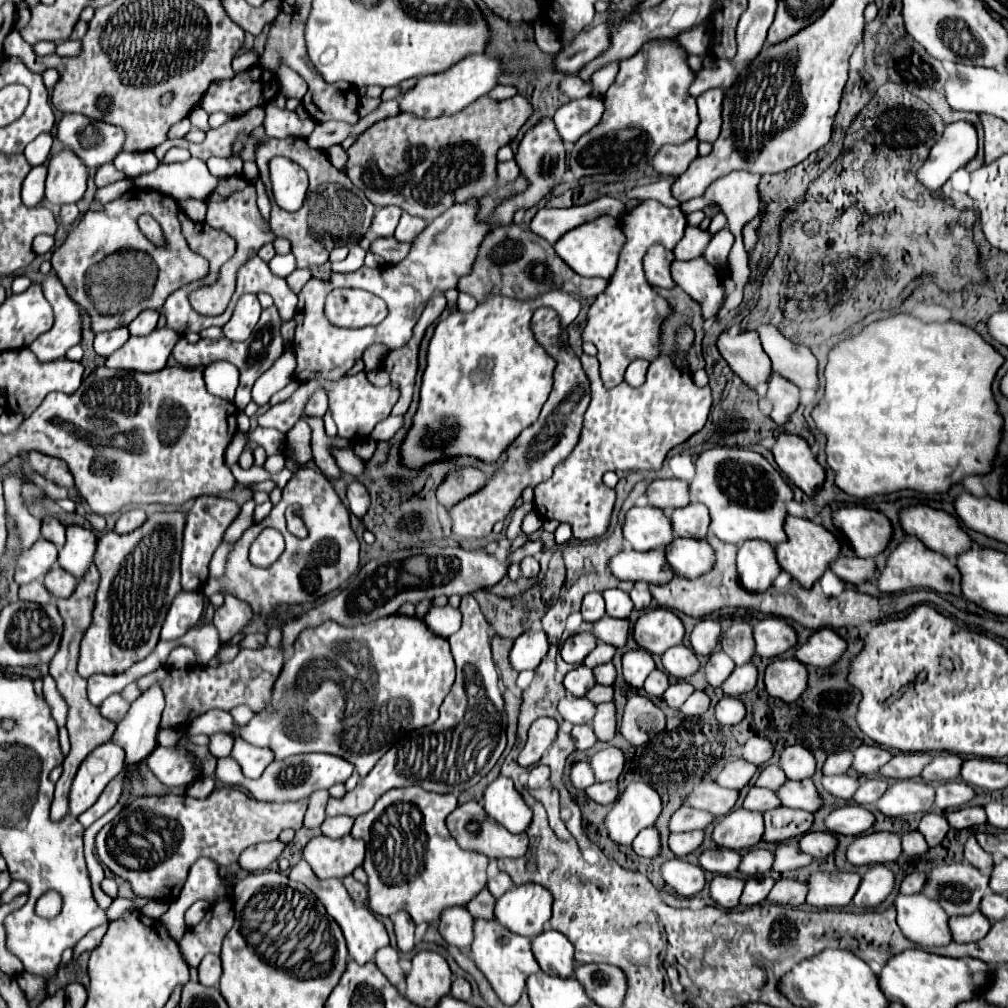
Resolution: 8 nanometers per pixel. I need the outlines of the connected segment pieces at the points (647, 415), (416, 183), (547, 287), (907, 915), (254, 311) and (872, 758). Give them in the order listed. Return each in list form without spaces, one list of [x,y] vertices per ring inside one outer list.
[[[683,328],[677,338],[677,356],[659,356],[651,362],[647,380],[639,388],[631,388],[629,384],[619,384],[607,390],[599,378],[599,362],[593,356],[583,354],[581,364],[585,374],[589,376],[591,384],[591,402],[585,414],[585,424],[581,428],[581,436],[573,452],[555,468],[553,476],[535,488],[535,512],[545,520],[559,520],[573,528],[573,536],[579,540],[589,540],[603,536],[611,524],[611,512],[615,506],[616,495],[614,489],[603,487],[603,475],[609,470],[659,470],[667,452],[685,440],[689,440],[695,432],[699,432],[709,416],[711,410],[711,390],[709,386],[697,388],[687,372],[687,360],[683,352],[693,344],[693,330]]]
[[[487,94],[453,116],[431,120],[411,114],[373,124],[347,150],[347,176],[365,192],[375,206],[399,206],[411,216],[433,220],[455,202],[485,196],[497,186],[497,150],[509,144],[531,118],[533,106],[527,98],[493,100]]]
[[[509,224],[489,232],[489,236],[483,240],[479,248],[479,256],[473,272],[459,280],[457,290],[471,294],[477,302],[485,302],[489,294],[531,300],[551,290],[561,290],[567,294],[575,294],[579,298],[589,298],[589,296],[597,296],[601,290],[605,290],[605,286],[607,280],[603,278],[577,276],[577,272],[573,272],[559,256],[555,258],[555,250],[545,238],[517,224]]]
[[[923,894],[895,898],[897,924],[903,936],[917,946],[947,946],[953,936],[949,932],[949,916],[945,910]]]
[[[244,294],[233,312],[233,318],[223,326],[225,336],[233,342],[243,342],[251,336],[261,314],[261,304],[255,294]]]
[[[859,746],[855,750],[853,768],[859,774],[875,774],[883,764],[887,764],[893,758],[893,754],[881,746]]]

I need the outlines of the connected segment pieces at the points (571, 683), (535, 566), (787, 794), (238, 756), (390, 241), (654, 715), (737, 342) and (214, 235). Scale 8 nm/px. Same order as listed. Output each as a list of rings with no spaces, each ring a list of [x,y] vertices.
[[[579,666],[565,676],[563,684],[573,696],[585,696],[585,692],[589,692],[589,688],[593,688],[597,684],[597,680],[595,680],[591,668]]]
[[[533,556],[525,558],[519,566],[521,566],[521,574],[523,574],[525,578],[535,578],[535,576],[539,574],[539,562],[537,562]]]
[[[787,780],[781,790],[779,790],[779,798],[783,802],[783,806],[789,808],[799,808],[799,810],[807,810],[807,812],[817,812],[823,806],[823,798],[819,796],[813,780]]]
[[[235,740],[231,756],[239,762],[243,774],[247,778],[259,778],[269,762],[273,762],[273,752],[269,748],[259,748],[253,744],[245,744],[243,740]]]
[[[377,238],[373,244],[371,244],[371,252],[383,256],[389,264],[397,264],[401,262],[407,252],[409,252],[409,242],[399,242],[397,238]]]
[[[645,696],[629,698],[621,720],[621,734],[633,744],[641,746],[655,734],[665,730],[665,714]]]
[[[723,332],[717,340],[721,356],[729,362],[729,368],[751,388],[767,384],[771,370],[771,360],[761,348],[757,332],[741,332],[731,338],[729,332]]]
[[[191,220],[183,224],[183,234],[191,250],[207,258],[211,264],[211,276],[203,278],[203,282],[207,282],[209,286],[215,284],[221,266],[235,254],[235,240],[221,230],[209,228],[209,224]]]

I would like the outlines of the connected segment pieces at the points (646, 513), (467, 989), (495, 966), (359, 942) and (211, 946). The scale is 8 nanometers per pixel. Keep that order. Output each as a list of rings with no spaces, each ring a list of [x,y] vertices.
[[[653,506],[631,508],[625,516],[623,534],[635,550],[667,548],[667,544],[675,538],[673,526],[669,524],[669,516],[665,514],[665,510]]]
[[[455,978],[453,980],[453,988],[451,988],[451,996],[457,998],[457,1000],[463,1000],[467,1002],[471,998],[471,986],[465,978]]]
[[[475,920],[475,940],[471,946],[473,960],[477,968],[487,976],[499,1000],[507,1006],[517,1004],[525,990],[525,982],[533,972],[539,972],[539,964],[531,952],[531,940],[513,936],[507,928],[497,924],[497,920]]]
[[[301,860],[297,866],[293,866],[293,870],[289,872],[289,878],[295,880],[295,882],[305,884],[305,886],[323,902],[325,910],[327,910],[327,912],[335,918],[335,922],[341,926],[341,930],[343,930],[343,934],[345,934],[345,940],[347,940],[349,956],[351,956],[357,964],[367,964],[367,962],[371,962],[373,956],[375,956],[375,952],[377,952],[379,948],[389,946],[389,936],[387,936],[385,926],[375,918],[375,914],[373,914],[369,908],[357,906],[357,904],[351,900],[351,896],[347,894],[345,886],[343,886],[343,882],[341,882],[339,878],[319,880],[319,878],[313,874],[311,866],[309,866],[305,860]]]
[[[227,900],[213,904],[205,918],[197,924],[197,928],[191,928],[179,942],[183,960],[191,968],[197,968],[205,954],[219,954],[221,942],[231,930],[231,926],[233,926],[231,904]]]

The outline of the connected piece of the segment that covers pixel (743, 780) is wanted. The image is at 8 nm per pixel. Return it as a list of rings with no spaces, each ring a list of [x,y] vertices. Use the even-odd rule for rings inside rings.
[[[735,760],[731,764],[727,764],[721,774],[717,776],[717,784],[721,784],[723,788],[733,788],[733,790],[741,790],[743,786],[749,784],[749,780],[753,778],[753,774],[757,772],[757,766],[747,762],[747,760]]]

